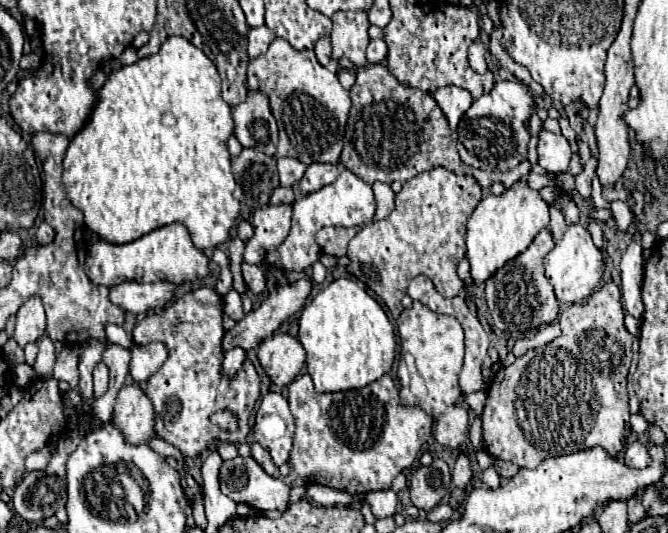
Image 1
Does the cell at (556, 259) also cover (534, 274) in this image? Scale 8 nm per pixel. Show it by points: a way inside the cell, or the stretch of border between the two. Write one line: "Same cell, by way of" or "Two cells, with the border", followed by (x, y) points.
Two cells, with the border (555, 242), (555, 247), (544, 257), (543, 266), (545, 276), (552, 284), (556, 297), (563, 306)

